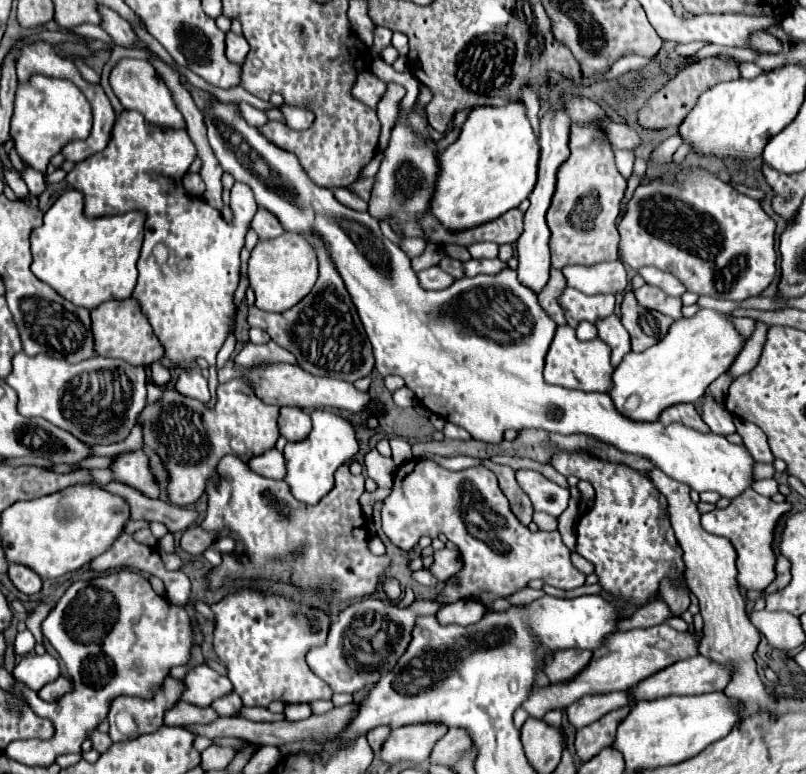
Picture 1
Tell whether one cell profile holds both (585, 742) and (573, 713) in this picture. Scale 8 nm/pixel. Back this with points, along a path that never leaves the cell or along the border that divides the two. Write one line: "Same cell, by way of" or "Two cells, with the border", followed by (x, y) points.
Two cells, with the border (577, 731), (580, 728), (584, 728), (584, 726), (588, 726), (588, 724), (593, 724), (602, 716), (612, 712), (612, 710), (631, 706)

